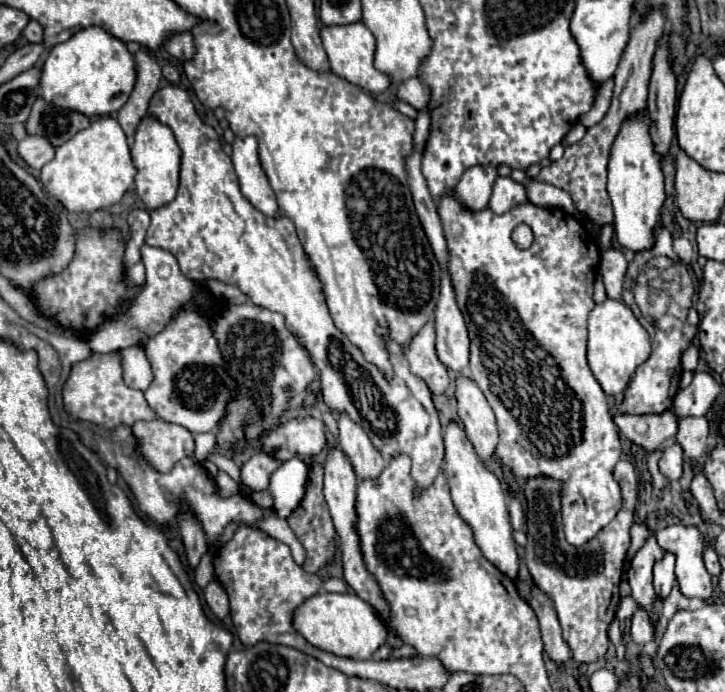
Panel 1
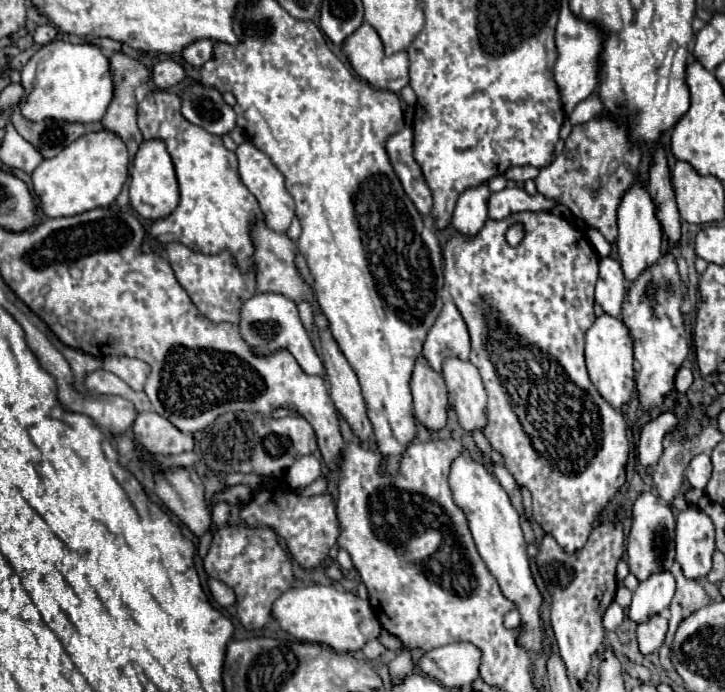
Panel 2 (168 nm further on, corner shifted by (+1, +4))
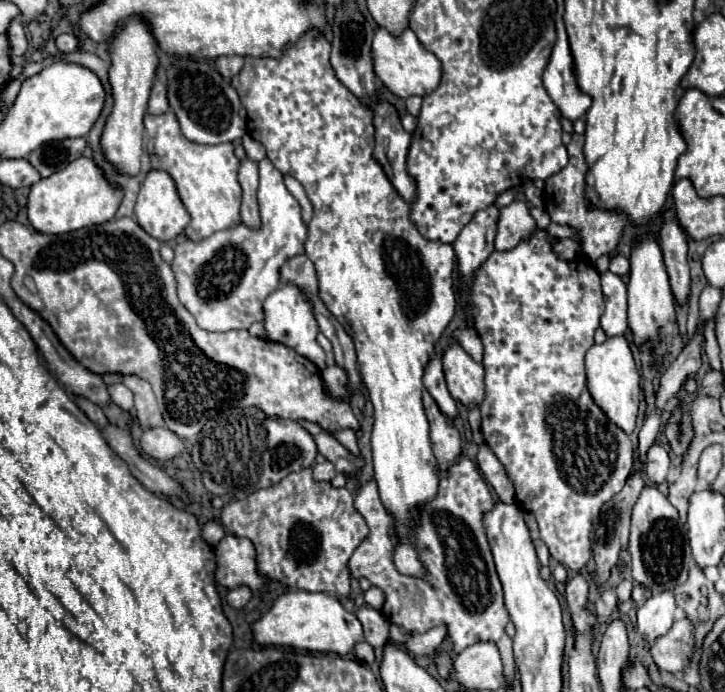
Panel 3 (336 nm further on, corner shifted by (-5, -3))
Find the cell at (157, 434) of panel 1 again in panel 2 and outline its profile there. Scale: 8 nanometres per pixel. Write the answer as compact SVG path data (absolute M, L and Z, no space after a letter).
M157 412L137 414L133 434L139 446L161 456L181 454L195 448L195 440L191 434L181 432L177 426L173 426L167 418L159 416Z

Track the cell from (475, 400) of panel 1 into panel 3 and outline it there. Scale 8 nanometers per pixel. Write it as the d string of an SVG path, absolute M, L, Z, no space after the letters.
M449 345L443 351L441 363L443 363L443 371L445 371L445 379L447 379L447 387L449 387L451 397L459 399L465 407L469 407L469 405L481 405L481 401L483 401L483 365L475 363L465 353L465 349L459 347L459 345Z

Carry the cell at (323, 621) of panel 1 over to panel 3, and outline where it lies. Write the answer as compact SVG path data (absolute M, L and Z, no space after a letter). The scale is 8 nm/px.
M289 591L279 595L269 609L253 623L253 641L259 645L283 645L305 651L337 653L347 655L353 647L363 641L363 629L355 613L345 611L345 607L327 593L309 591Z

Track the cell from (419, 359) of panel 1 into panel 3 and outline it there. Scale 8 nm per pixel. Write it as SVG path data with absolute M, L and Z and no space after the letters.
M423 391L423 407L431 427L433 455L437 459L439 471L447 471L461 457L459 431L447 421L447 417L443 417L443 413L439 411L439 407L435 405L433 397L427 391Z

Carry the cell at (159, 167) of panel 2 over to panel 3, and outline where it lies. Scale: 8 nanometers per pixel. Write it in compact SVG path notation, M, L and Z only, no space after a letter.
M149 171L143 185L141 185L141 191L139 191L139 197L137 197L137 203L135 203L135 217L137 217L137 223L151 235L155 237L157 241L161 243L169 243L173 241L177 235L181 235L185 231L185 227L189 225L189 213L187 209L183 207L179 195L177 195L177 189L175 189L175 183L171 181L171 177L165 173L165 171Z

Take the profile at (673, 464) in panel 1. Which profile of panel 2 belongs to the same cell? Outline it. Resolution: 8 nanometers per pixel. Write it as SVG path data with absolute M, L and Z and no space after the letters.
M689 488L683 496L685 496L685 500L687 500L689 504L693 504L693 506L697 506L697 508L701 508L701 510L709 504L709 498L705 496L703 490L691 490L691 488Z

